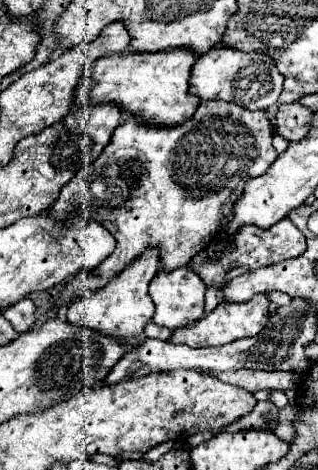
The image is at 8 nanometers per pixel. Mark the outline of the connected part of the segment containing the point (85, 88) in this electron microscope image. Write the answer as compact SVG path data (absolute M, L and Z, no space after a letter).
M168 49L158 53L112 53L98 59L90 73L84 73L74 103L90 107L110 103L152 127L178 127L188 121L200 99L188 93L188 79L196 55L190 49Z

